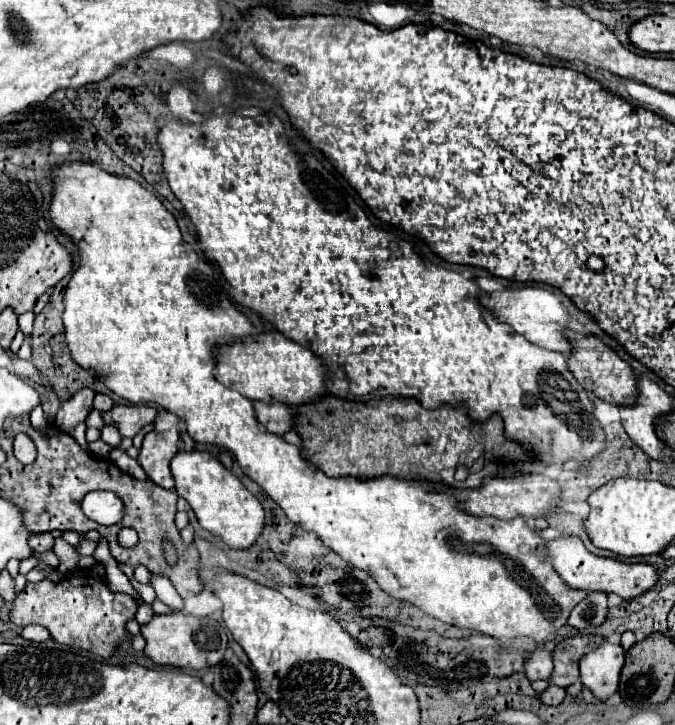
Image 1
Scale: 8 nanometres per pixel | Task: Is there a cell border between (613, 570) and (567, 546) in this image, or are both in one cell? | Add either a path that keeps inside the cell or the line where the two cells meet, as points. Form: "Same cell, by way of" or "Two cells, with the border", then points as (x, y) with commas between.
Same cell, by way of (590, 560)

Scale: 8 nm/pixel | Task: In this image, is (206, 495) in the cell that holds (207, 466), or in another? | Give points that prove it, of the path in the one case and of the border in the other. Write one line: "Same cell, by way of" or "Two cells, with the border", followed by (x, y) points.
Same cell, by way of (203, 475)

